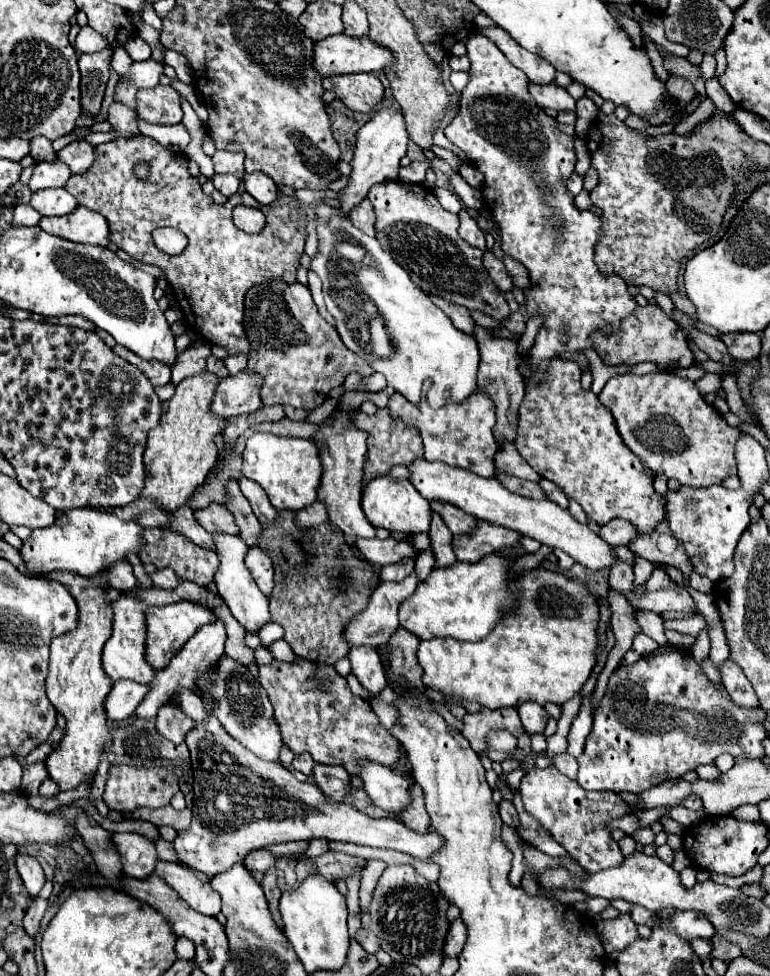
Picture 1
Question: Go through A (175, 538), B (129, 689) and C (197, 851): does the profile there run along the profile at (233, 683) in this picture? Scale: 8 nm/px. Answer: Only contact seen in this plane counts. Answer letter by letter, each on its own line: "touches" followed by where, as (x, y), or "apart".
A: apart
B: apart
C: touches (241, 744)

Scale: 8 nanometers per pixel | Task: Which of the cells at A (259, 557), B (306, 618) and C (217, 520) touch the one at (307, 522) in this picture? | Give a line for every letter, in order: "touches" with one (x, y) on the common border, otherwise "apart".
A: apart
B: touches (307, 529)
C: apart

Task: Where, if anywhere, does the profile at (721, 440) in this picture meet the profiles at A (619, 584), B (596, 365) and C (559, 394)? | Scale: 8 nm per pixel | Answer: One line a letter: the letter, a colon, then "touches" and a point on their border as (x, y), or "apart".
A: apart
B: touches (611, 378)
C: touches (621, 437)

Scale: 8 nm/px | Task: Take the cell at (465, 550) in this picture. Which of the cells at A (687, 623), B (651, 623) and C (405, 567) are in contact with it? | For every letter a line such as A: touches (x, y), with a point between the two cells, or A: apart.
A: apart
B: apart
C: apart

